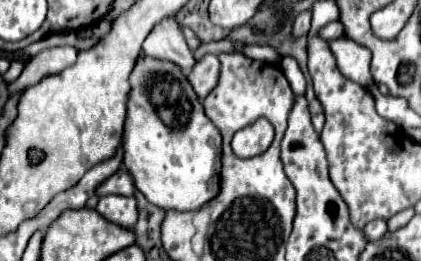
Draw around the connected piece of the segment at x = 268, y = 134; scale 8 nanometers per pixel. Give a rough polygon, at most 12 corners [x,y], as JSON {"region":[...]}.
{"region":[[267,119],[235,133],[231,147],[247,159],[267,151],[273,125]]}

